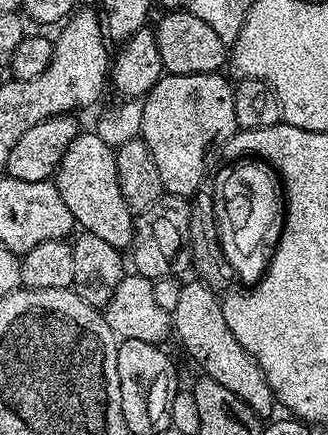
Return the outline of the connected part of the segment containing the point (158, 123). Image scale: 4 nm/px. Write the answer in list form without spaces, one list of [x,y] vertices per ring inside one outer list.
[[[195,73],[194,75],[163,74],[157,84],[143,99],[143,119],[140,139],[151,149],[155,165],[159,169],[159,181],[170,195],[192,197],[202,190],[205,179],[205,162],[209,159],[209,150],[225,143],[239,130],[235,121],[234,84],[224,79],[224,74]]]

